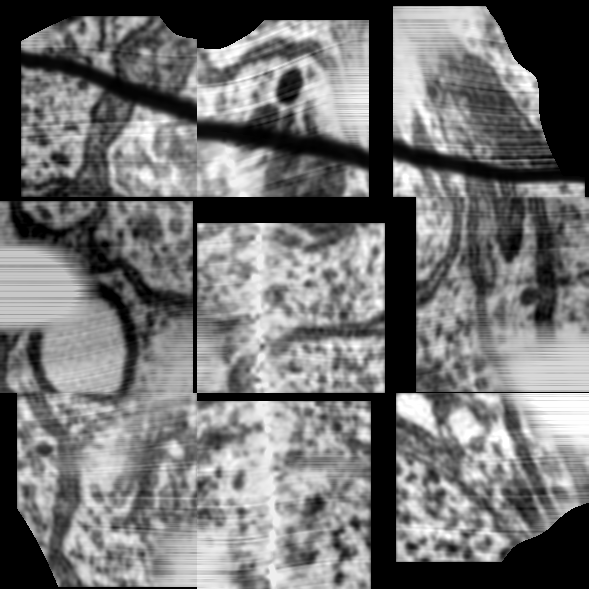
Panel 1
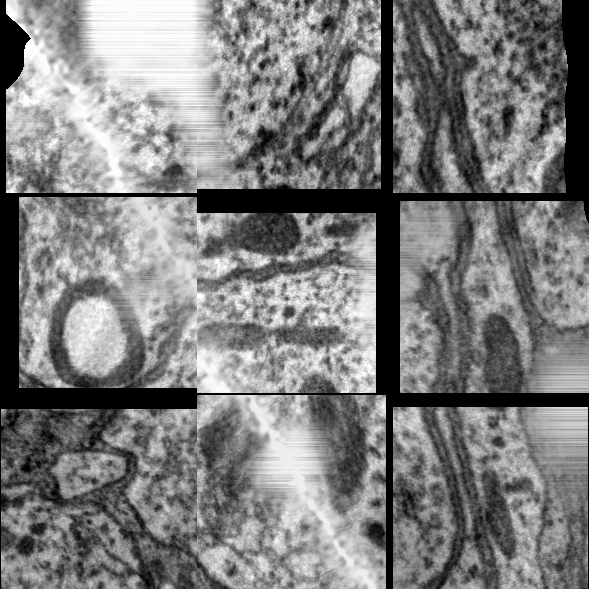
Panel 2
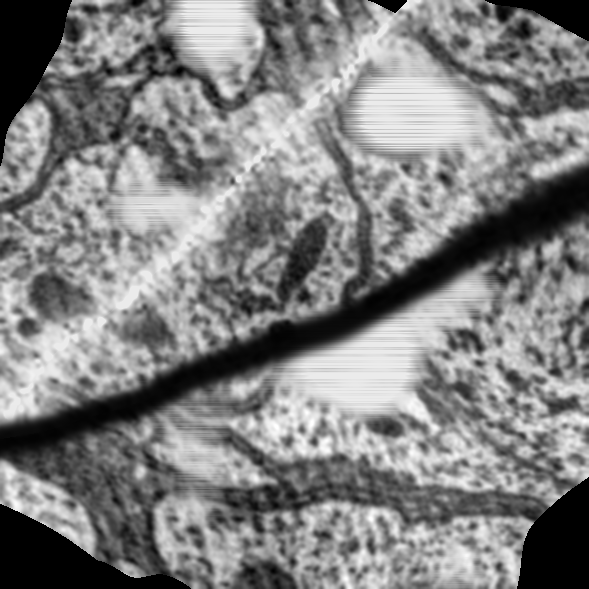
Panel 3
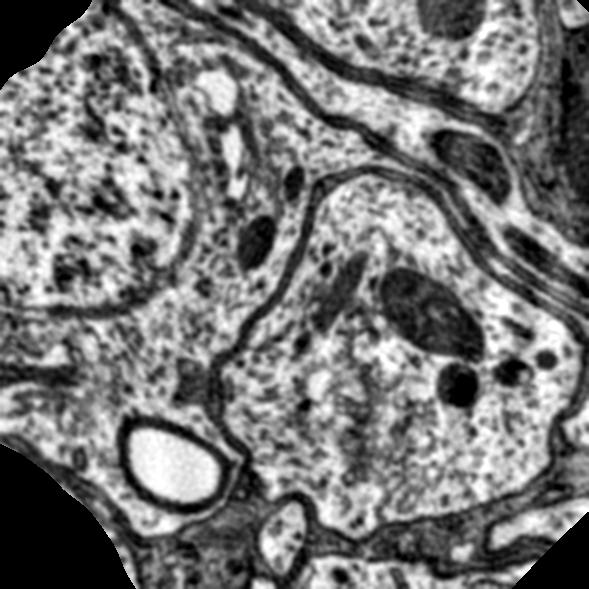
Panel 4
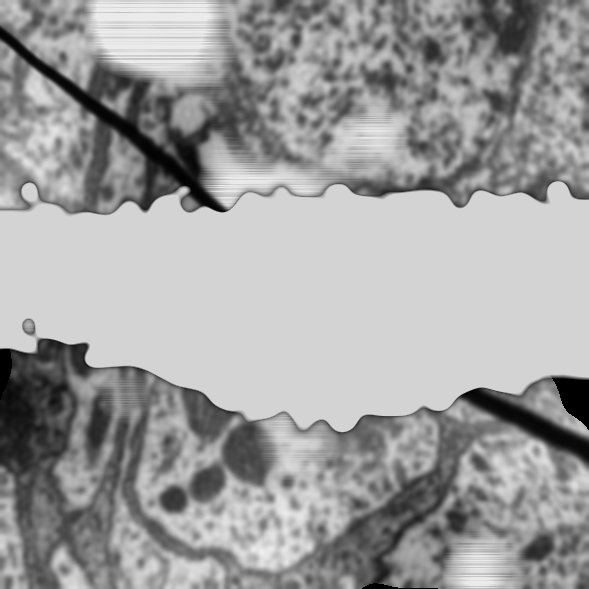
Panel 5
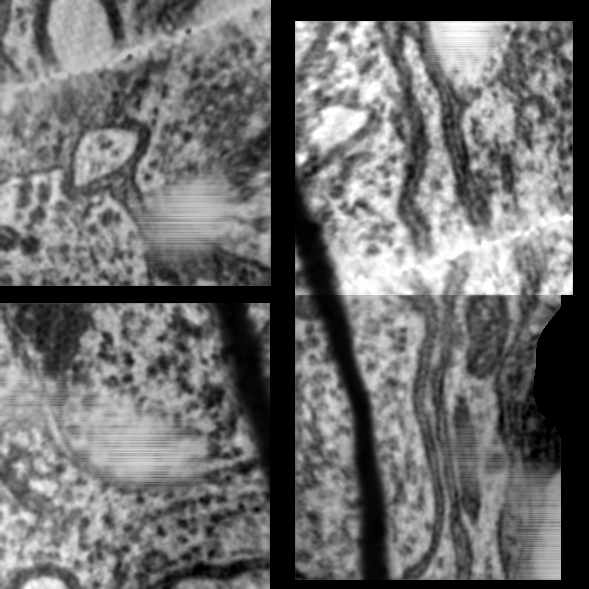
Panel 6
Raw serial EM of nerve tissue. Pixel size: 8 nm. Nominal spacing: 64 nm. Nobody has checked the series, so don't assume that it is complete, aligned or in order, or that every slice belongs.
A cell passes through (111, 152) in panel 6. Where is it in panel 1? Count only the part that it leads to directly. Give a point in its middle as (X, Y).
(58, 205)

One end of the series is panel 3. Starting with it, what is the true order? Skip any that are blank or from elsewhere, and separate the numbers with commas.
3, 2, 6, 4, 5, 1

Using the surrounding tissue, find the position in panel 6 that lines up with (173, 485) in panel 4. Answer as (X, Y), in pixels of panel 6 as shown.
(63, 43)

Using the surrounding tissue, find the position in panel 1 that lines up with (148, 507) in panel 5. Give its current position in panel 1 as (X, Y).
(308, 59)

